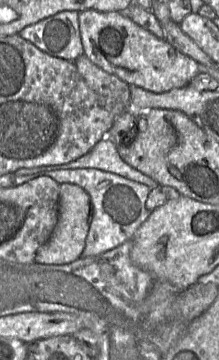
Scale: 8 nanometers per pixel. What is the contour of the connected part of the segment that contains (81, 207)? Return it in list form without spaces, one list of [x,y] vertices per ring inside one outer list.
[[[60,184],[57,224],[49,240],[37,250],[35,262],[68,264],[81,257],[89,231],[90,218],[91,203],[88,193],[76,184]]]

